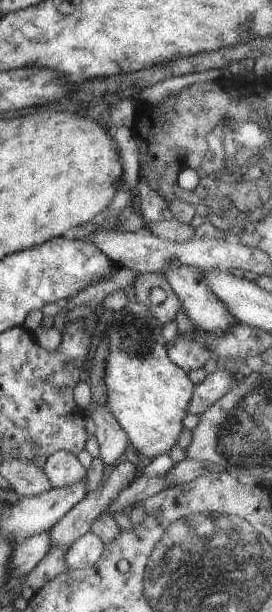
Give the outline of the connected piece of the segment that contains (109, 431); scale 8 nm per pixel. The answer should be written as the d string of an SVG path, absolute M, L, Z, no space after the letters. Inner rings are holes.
M105 404L95 405L88 414L95 424L93 436L98 445L98 455L104 467L111 468L128 446L128 439Z

